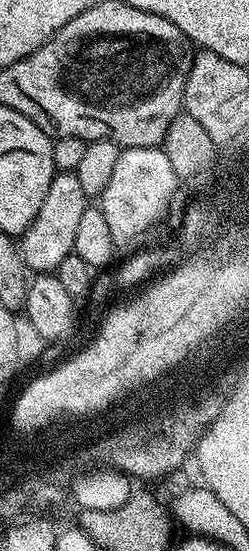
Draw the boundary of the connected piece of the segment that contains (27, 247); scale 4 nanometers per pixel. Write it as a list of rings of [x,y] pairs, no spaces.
[[[56,174],[55,180],[49,185],[45,201],[41,201],[41,209],[37,209],[37,217],[33,217],[21,236],[23,259],[32,272],[54,272],[61,261],[74,252],[73,237],[77,237],[77,224],[81,222],[81,213],[85,213],[88,205],[89,197],[81,189],[81,181],[77,181],[75,174]]]

